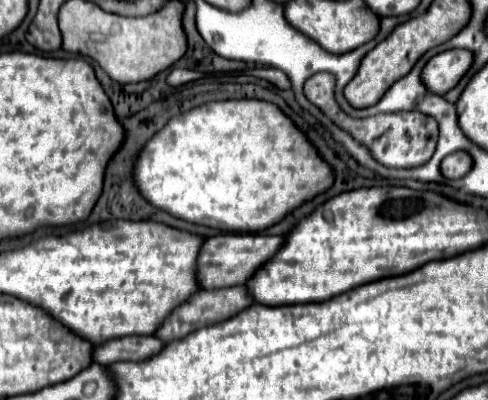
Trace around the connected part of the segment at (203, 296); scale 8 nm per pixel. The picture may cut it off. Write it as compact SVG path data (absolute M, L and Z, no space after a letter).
M242 286L218 288L218 290L198 290L186 302L182 302L180 306L176 306L176 312L172 312L172 314L168 314L164 318L164 322L154 332L154 336L160 338L162 342L178 340L178 338L184 338L186 334L190 334L190 332L194 332L198 328L204 328L208 324L216 324L220 320L228 320L230 316L236 316L236 312L248 308L250 304L252 304L252 300L248 300L248 294L244 292Z

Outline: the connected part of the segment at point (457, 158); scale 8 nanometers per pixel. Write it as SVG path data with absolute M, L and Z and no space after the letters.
M454 152L450 156L446 156L440 164L442 176L448 180L458 180L462 176L466 176L472 168L472 158L466 152Z

